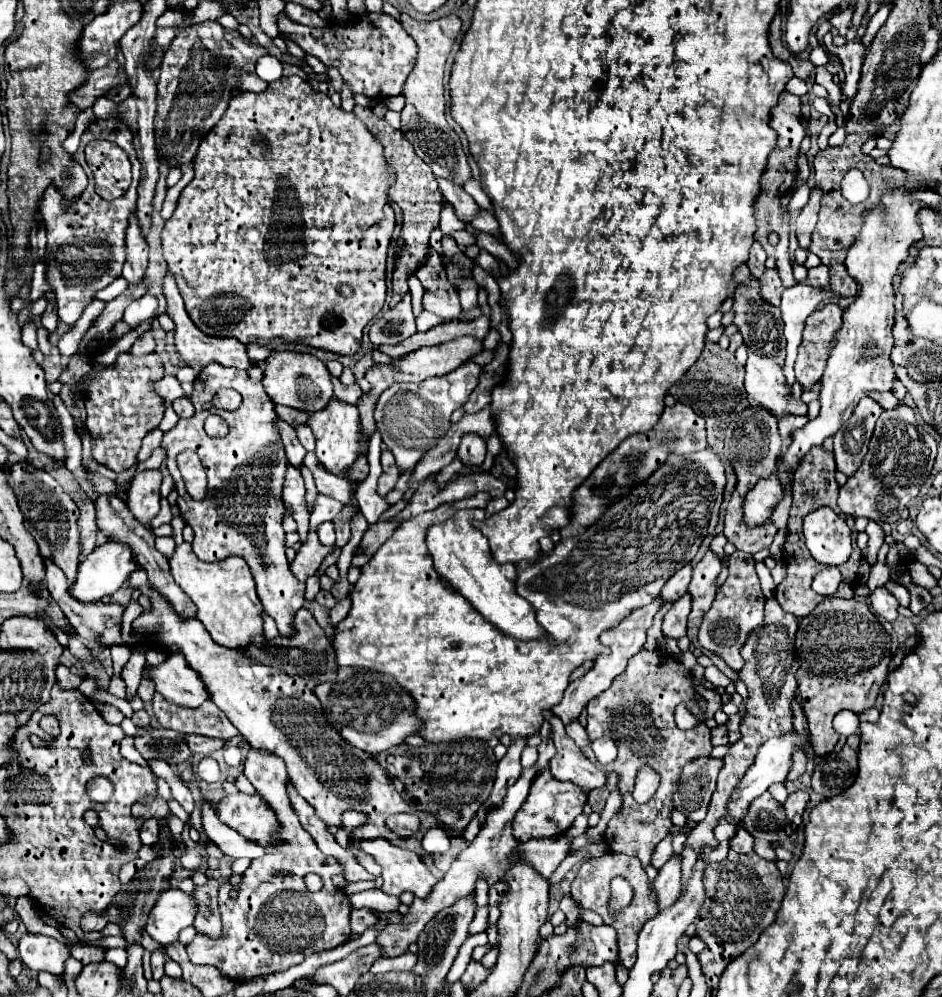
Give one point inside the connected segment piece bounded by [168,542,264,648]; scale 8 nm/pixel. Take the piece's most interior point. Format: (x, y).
(228, 606)

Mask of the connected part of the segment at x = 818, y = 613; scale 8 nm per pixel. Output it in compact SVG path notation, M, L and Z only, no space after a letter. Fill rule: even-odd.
M826 598L800 620L796 632L796 654L800 658L796 678L808 720L810 746L816 756L824 756L832 752L840 740L840 734L832 726L834 716L842 710L860 714L878 698L892 660L890 636L878 616L870 610L868 602L854 598Z

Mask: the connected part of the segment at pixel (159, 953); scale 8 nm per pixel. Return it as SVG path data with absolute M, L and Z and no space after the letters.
M154 950L151 953L151 969L154 974L154 980L159 981L164 976L164 962L166 962L166 954L164 950Z

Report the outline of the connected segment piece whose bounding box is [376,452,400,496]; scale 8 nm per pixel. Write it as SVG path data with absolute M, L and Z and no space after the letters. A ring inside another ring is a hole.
M384 452L384 458L382 458L382 474L380 474L380 478L378 478L378 488L376 488L376 492L378 492L380 496L386 496L386 494L394 488L398 476L400 476L400 470L398 470L398 466L396 466L396 462L394 462L394 456L392 456L390 452Z

